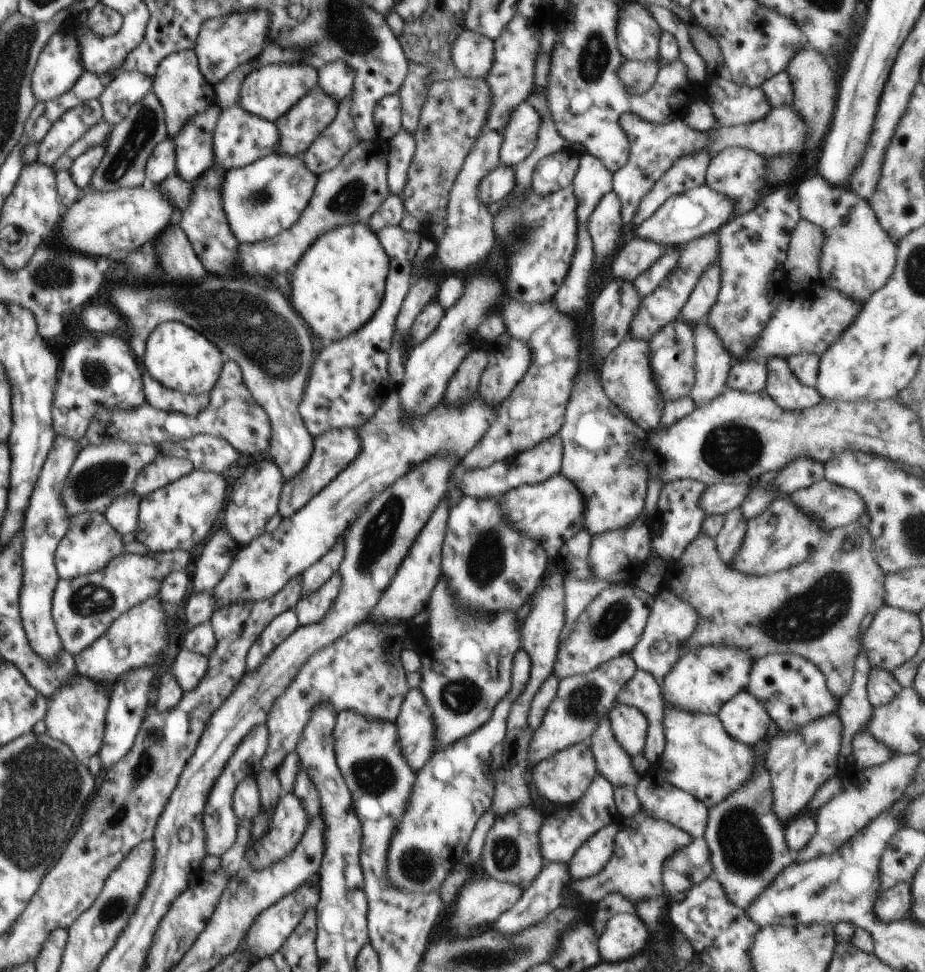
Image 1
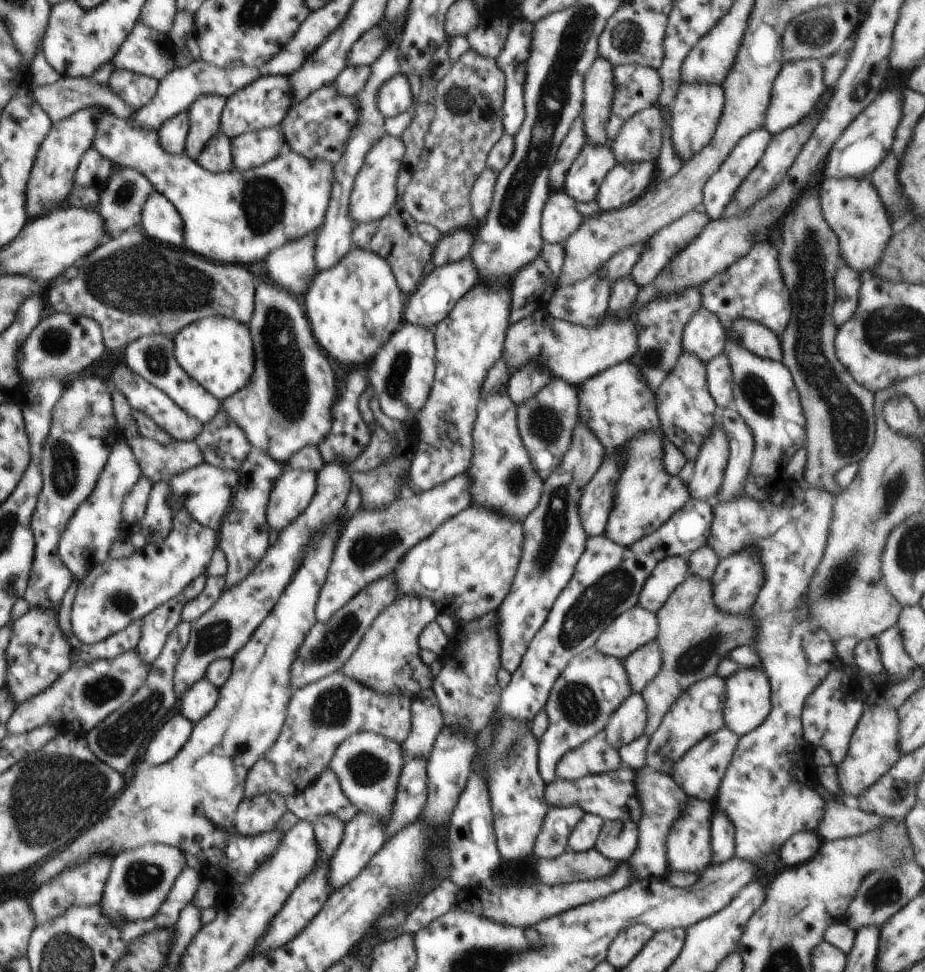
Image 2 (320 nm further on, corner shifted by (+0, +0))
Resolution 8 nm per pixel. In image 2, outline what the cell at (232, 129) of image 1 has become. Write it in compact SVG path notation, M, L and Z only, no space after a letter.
M281 126L241 134L231 139L233 166L244 172L263 165L285 151Z

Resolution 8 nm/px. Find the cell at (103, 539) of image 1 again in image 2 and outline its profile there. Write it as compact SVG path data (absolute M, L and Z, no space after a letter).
M122 438L116 441L110 449L110 454L98 477L95 489L76 509L76 512L70 517L60 534L59 557L74 577L83 580L94 565L108 560L109 550L114 541L123 537L123 500L140 480L141 475L141 468L129 443Z

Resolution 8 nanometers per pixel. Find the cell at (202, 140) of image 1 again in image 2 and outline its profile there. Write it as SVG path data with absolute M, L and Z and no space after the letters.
M221 131L216 132L196 162L211 173L230 172L234 168L231 139Z

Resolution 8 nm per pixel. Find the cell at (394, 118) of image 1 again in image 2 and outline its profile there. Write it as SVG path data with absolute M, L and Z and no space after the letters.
M401 72L380 85L377 94L377 107L386 119L398 116L406 111L412 103L412 92L406 75Z

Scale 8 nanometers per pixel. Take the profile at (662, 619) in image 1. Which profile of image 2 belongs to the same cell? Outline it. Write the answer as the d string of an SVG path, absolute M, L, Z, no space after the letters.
M650 641L636 649L623 661L634 693L641 693L661 669L661 652L659 644Z

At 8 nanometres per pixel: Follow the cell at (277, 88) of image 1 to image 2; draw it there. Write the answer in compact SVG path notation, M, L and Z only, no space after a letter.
M262 76L227 98L221 114L220 131L233 139L241 134L278 126L292 106L293 91L285 77Z

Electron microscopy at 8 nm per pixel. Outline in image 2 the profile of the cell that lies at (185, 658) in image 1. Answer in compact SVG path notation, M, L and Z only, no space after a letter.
M206 677L193 684L180 700L180 714L192 724L202 720L219 699L219 688Z

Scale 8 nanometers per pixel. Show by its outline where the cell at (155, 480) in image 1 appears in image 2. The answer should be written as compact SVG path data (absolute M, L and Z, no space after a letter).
M138 434L128 443L141 468L142 475L148 477L153 484L158 481L167 481L171 476L194 468L205 462L203 452L194 441L178 441L177 443L172 441L165 445Z

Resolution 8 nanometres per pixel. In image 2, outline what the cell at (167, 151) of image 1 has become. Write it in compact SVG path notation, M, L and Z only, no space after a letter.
M180 111L176 116L164 121L157 131L160 144L165 152L170 154L184 153L189 130L188 111Z

